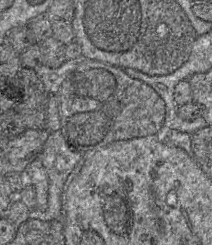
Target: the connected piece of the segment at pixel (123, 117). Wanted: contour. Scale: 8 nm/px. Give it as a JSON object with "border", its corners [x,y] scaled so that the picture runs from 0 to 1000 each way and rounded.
{"border":[[[387,237],[264,380],[283,535],[335,604],[434,624],[542,576],[759,551],[778,416],[698,343],[618,318],[585,282]]]}

